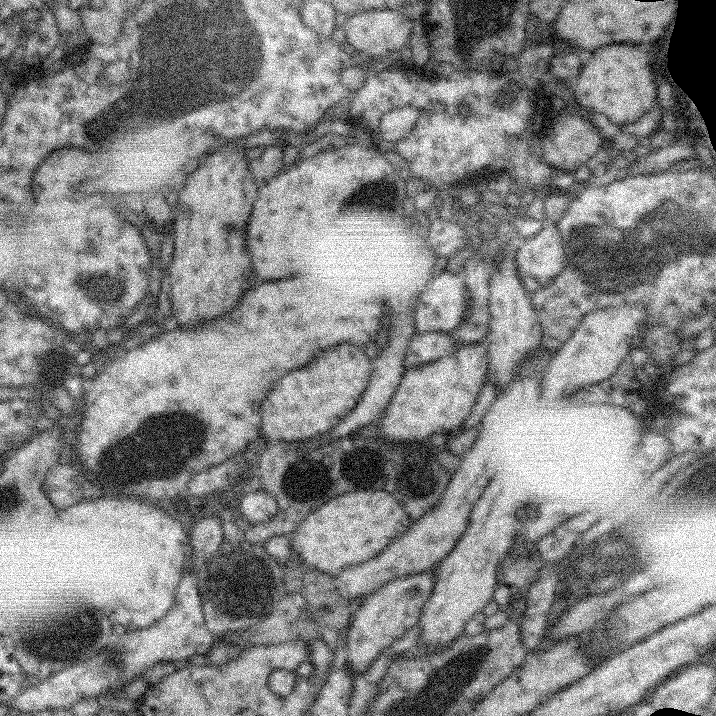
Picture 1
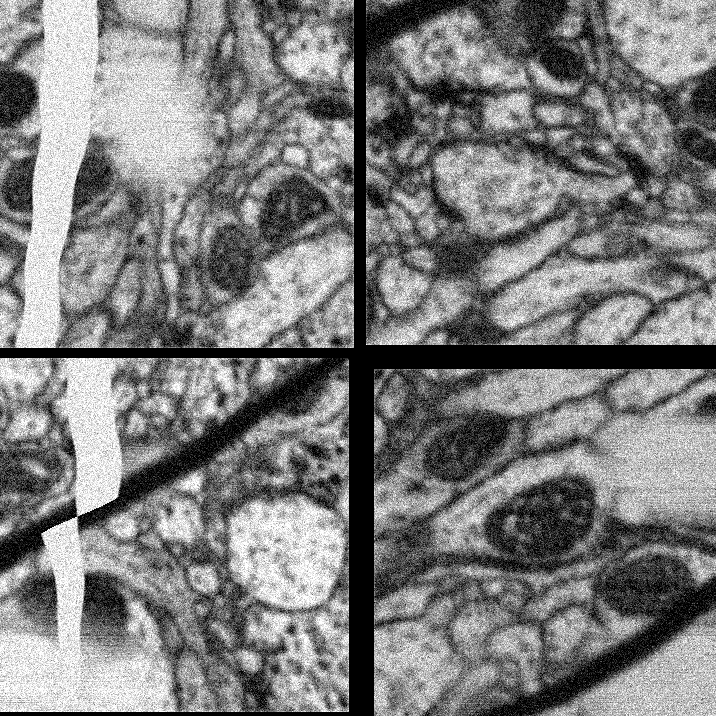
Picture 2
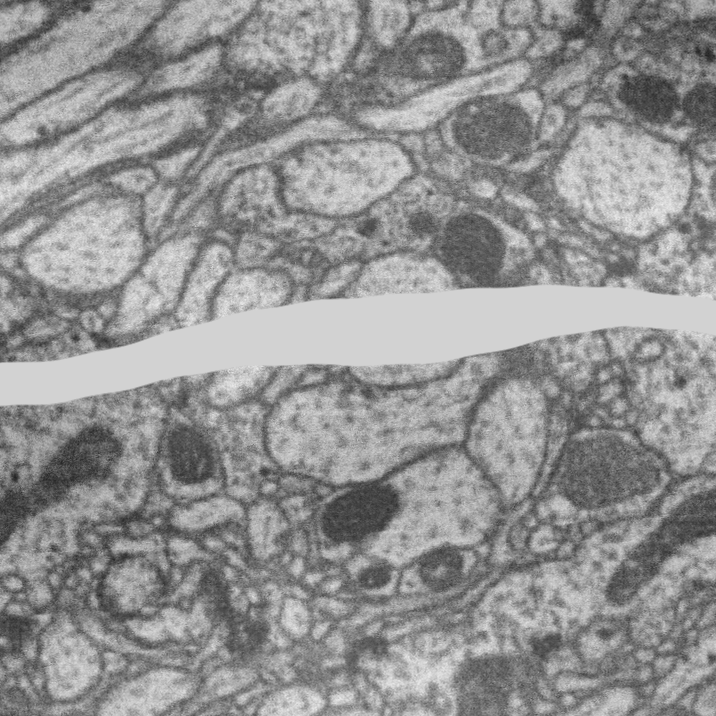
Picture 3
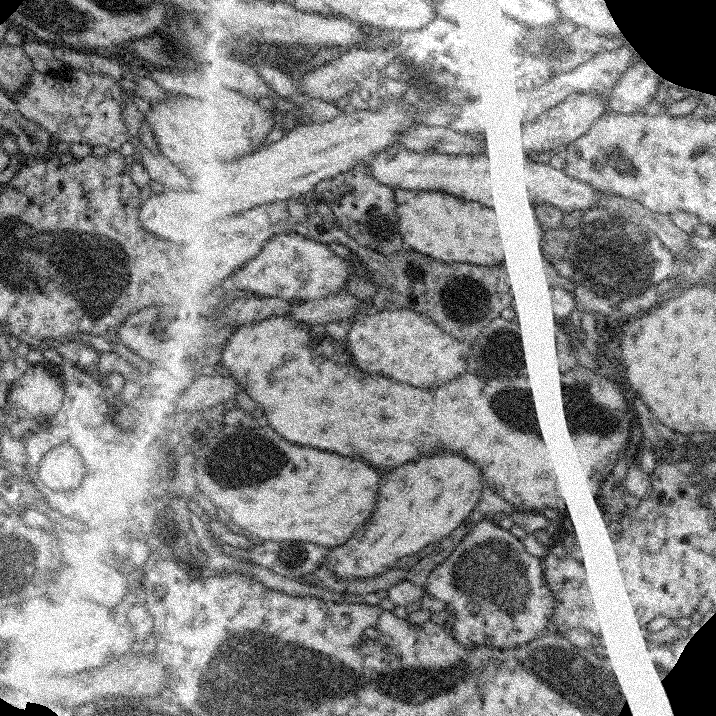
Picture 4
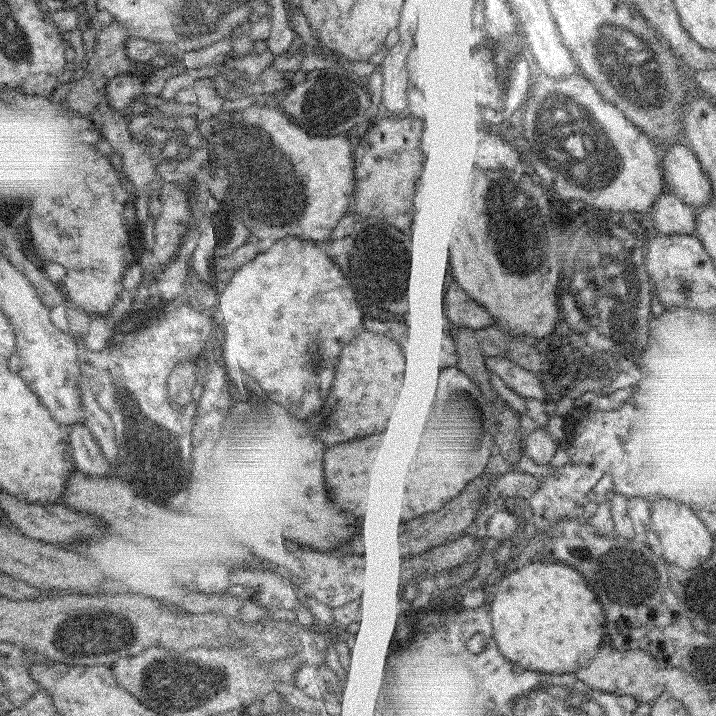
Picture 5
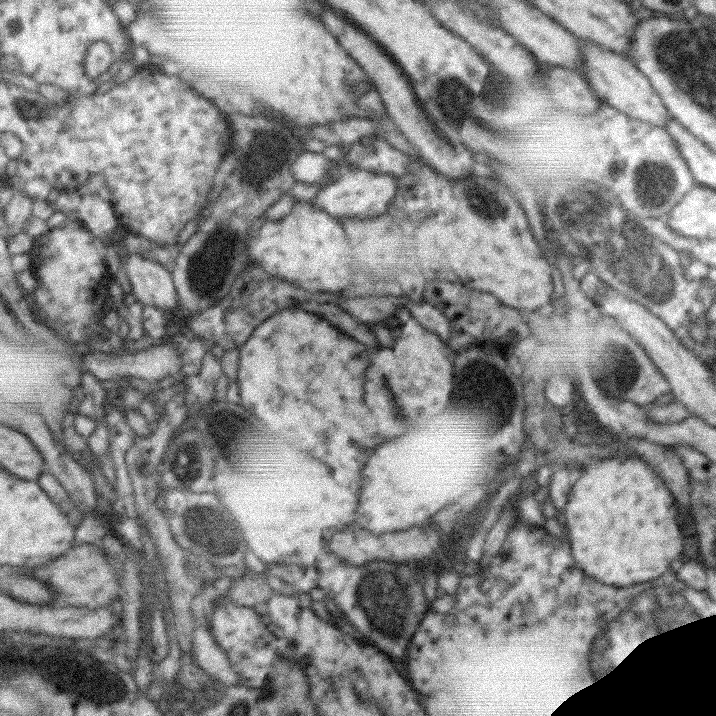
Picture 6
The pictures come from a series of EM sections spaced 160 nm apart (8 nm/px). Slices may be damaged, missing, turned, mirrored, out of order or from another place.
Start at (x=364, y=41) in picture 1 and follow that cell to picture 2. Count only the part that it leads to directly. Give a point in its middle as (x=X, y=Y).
(x=606, y=326)

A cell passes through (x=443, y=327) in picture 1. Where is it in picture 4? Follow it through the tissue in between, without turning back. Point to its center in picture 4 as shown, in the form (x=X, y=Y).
(x=536, y=443)

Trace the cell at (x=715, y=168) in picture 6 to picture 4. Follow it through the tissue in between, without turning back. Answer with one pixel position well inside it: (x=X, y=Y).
(x=521, y=6)

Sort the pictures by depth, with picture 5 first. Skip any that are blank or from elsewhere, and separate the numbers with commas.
5, 2, 6, 3, 4, 1

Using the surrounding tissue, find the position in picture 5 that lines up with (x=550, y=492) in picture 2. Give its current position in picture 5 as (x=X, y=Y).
(x=593, y=138)

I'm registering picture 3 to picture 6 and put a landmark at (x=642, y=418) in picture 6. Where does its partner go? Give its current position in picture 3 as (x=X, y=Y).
(x=550, y=129)

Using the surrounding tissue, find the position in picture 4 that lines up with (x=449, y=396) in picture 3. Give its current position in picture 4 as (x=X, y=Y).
(x=416, y=412)

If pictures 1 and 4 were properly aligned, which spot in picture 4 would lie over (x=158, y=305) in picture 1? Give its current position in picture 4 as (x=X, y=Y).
(x=469, y=522)

